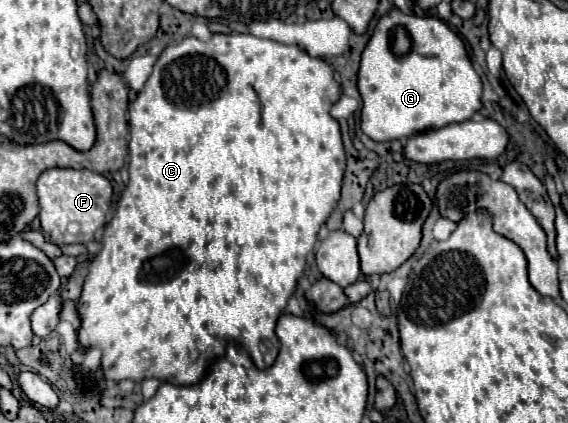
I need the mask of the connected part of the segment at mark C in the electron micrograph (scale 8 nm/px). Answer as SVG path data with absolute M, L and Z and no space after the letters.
M194 17L194 23L192 23L192 29L190 29L190 35L184 37L178 45L172 45L172 47L166 47L156 65L154 65L154 71L152 75L148 77L148 81L144 83L144 87L138 91L136 99L130 103L128 107L128 125L130 125L130 143L128 143L128 185L124 189L124 193L120 195L120 201L116 205L116 211L110 219L110 223L104 227L104 233L102 233L102 247L100 251L94 255L94 259L90 261L88 265L88 275L84 279L84 285L82 285L82 295L76 303L76 309L78 309L78 315L80 315L80 329L78 329L78 347L88 351L88 349L100 349L102 351L102 359L100 359L100 367L102 367L102 375L104 379L112 379L112 381L124 381L124 379L130 379L130 381L142 381L142 379L150 379L150 377L156 377L160 381L166 381L166 383L172 383L172 385L196 385L200 383L200 379L206 375L206 371L214 365L216 359L222 357L224 349L226 349L226 343L230 341L236 341L240 343L242 347L246 347L246 351L250 353L254 365L258 369L266 369L270 367L274 361L276 361L276 355L278 355L278 349L280 349L280 341L274 333L274 327L276 327L276 319L278 315L286 309L286 301L288 297L294 293L296 285L298 285L298 279L306 267L306 255L312 251L314 243L316 243L316 235L318 235L318 229L320 225L324 225L324 221L328 219L328 215L332 213L332 209L336 207L338 199L340 199L340 185L342 185L342 175L344 175L344 167L346 167L346 157L344 157L344 147L342 147L342 137L340 137L340 127L336 123L336 119L332 119L328 115L330 107L338 101L340 97L340 85L338 81L334 81L334 75L332 75L332 69L326 61L322 59L316 59L316 57L310 57L306 51L302 51L300 47L296 45L286 45L286 43L278 43L278 41L272 41L272 39L262 39L262 37L254 37L254 35L222 35L222 33L213 33L210 31L207 20L203 17Z

